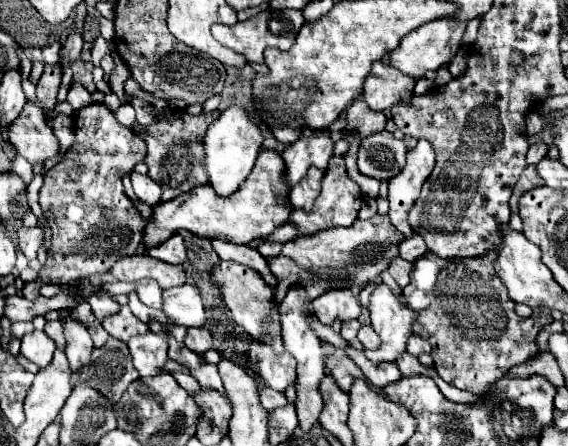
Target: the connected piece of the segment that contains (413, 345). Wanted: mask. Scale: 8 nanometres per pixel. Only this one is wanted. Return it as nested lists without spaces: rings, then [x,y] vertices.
[[[412,335],[410,341],[408,341],[408,351],[418,357],[418,355],[422,355],[422,353],[430,353],[432,349],[430,349],[430,343],[428,343],[426,339],[422,339],[422,337],[418,337],[418,335]]]

